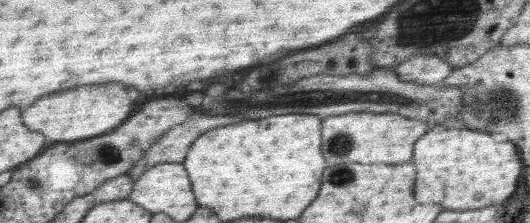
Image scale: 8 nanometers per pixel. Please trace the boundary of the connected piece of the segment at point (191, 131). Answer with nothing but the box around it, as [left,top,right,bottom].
[127,117,236,183]

